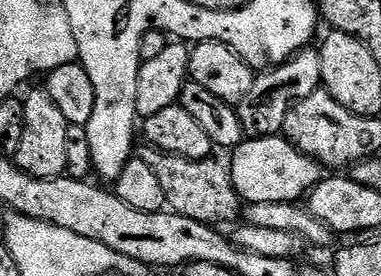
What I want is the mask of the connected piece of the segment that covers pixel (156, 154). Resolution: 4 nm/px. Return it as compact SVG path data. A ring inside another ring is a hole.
M151 147L139 150L138 155L154 170L154 175L166 194L166 206L171 212L186 215L186 219L201 221L213 227L223 226L223 221L236 223L241 220L242 202L232 182L232 170L225 162L223 165L212 157L201 161L184 159Z

